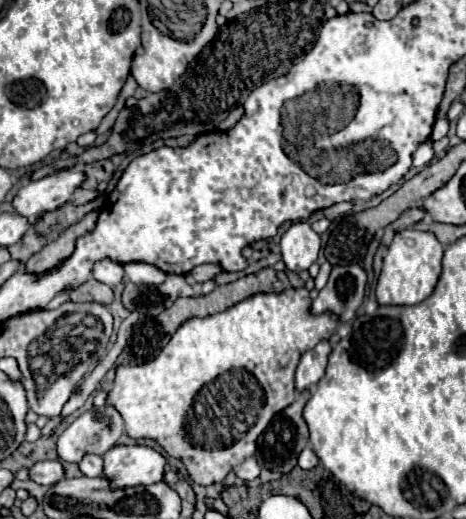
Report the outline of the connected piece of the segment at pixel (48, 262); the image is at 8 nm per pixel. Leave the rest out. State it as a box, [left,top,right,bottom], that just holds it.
[25,210,97,272]

